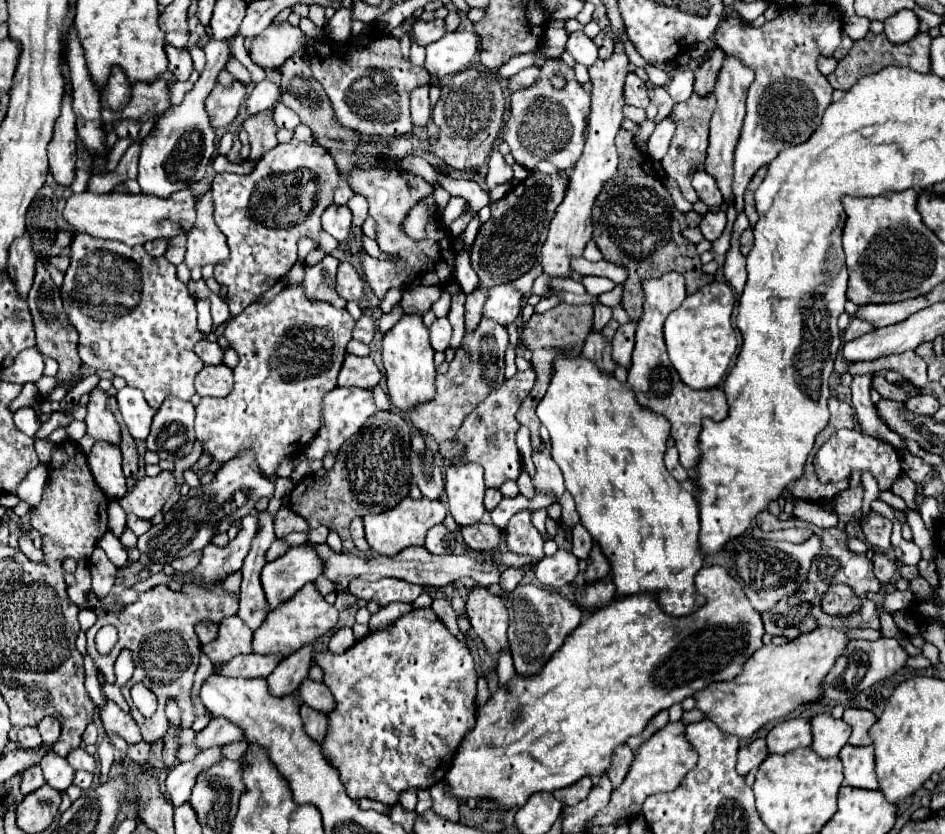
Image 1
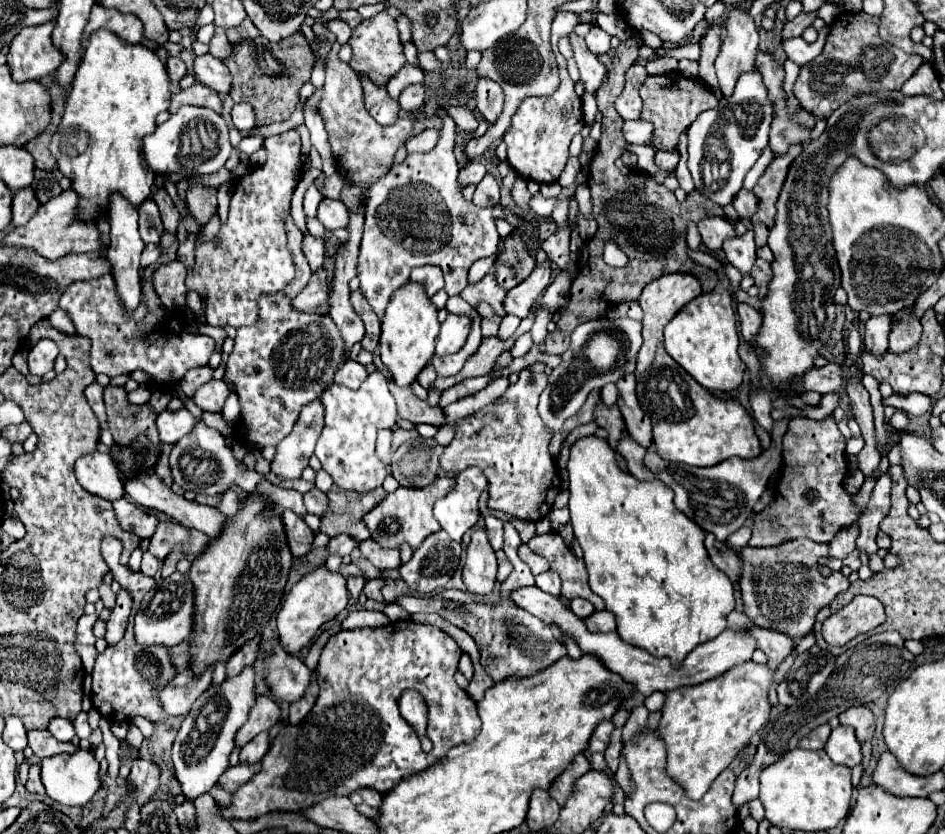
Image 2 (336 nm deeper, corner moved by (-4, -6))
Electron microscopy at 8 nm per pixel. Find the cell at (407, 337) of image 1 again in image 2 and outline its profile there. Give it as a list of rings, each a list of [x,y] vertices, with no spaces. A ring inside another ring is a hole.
[[[409,281],[407,287],[401,287],[393,293],[381,323],[381,331],[383,333],[379,339],[379,357],[389,369],[397,387],[409,387],[423,371],[423,367],[431,361],[435,353],[435,339],[439,335],[437,309],[425,295],[423,285]]]

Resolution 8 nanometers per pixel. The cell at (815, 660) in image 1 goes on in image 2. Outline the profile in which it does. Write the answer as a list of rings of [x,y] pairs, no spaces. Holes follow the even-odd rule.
[[[747,661],[715,679],[667,693],[657,729],[667,743],[667,773],[685,787],[691,799],[701,799],[717,775],[731,765],[751,743],[751,737],[769,721],[773,709],[769,689],[775,673],[777,669]]]

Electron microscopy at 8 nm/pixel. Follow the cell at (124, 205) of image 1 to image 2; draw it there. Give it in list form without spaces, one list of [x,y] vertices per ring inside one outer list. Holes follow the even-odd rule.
[[[73,189],[63,191],[59,197],[49,199],[45,205],[41,205],[37,209],[37,213],[31,217],[31,221],[23,227],[15,227],[5,239],[3,245],[11,245],[11,247],[31,247],[35,249],[39,255],[47,257],[47,259],[59,259],[67,253],[101,253],[107,247],[101,241],[101,233],[95,221],[83,221],[77,217],[79,211],[79,195],[75,195]]]

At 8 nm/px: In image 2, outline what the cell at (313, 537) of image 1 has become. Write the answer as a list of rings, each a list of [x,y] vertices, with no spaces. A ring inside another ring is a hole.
[[[337,535],[337,537],[333,537],[333,539],[329,541],[327,553],[329,553],[329,555],[337,553],[337,555],[343,557],[343,555],[349,555],[357,545],[359,545],[359,543],[357,543],[355,539],[351,539],[349,535]]]

